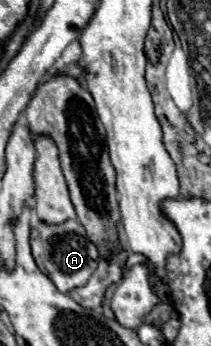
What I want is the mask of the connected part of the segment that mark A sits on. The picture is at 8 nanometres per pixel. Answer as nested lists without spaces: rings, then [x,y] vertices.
[[[64,221],[60,225],[38,223],[36,227],[32,227],[30,247],[38,269],[56,285],[60,293],[68,293],[72,287],[84,285],[96,271],[100,261],[100,257],[96,255],[96,247],[92,247],[84,227],[80,227],[78,221]]]

